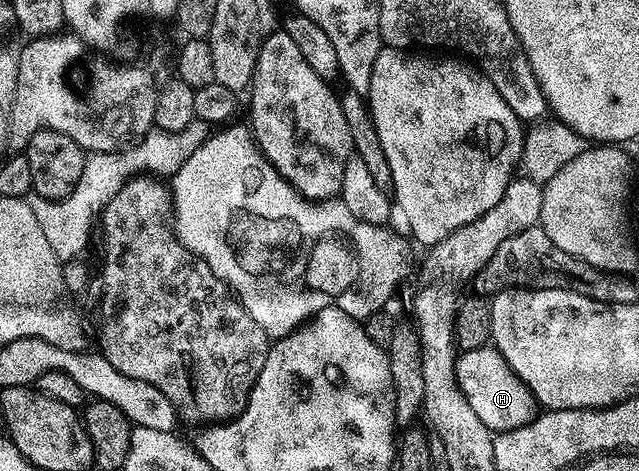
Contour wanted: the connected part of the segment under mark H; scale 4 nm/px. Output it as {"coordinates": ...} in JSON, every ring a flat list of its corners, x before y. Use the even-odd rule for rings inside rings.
{"coordinates":[[492,345,462,352,458,356,456,375,471,409,474,409,483,425,494,434,505,434,521,428,539,413,539,404,528,384,514,372]]}

